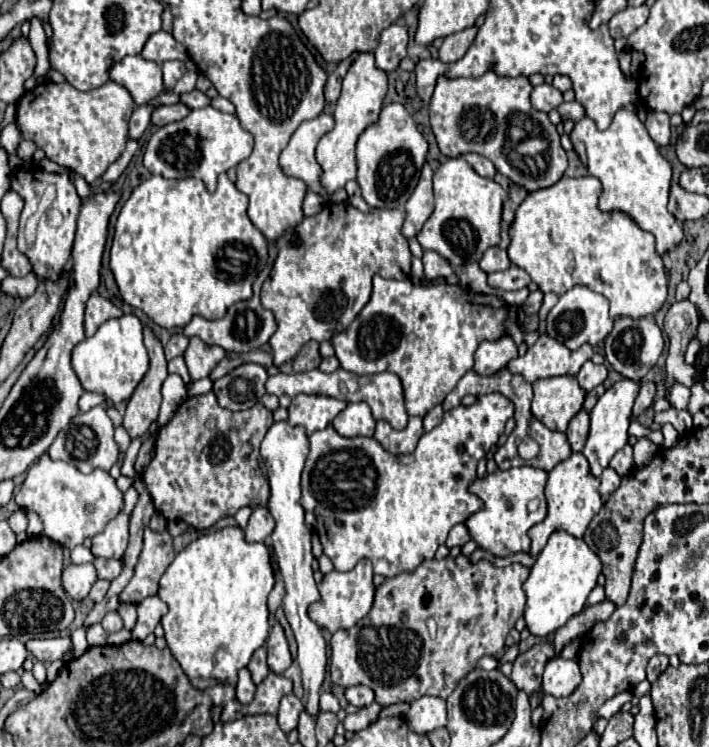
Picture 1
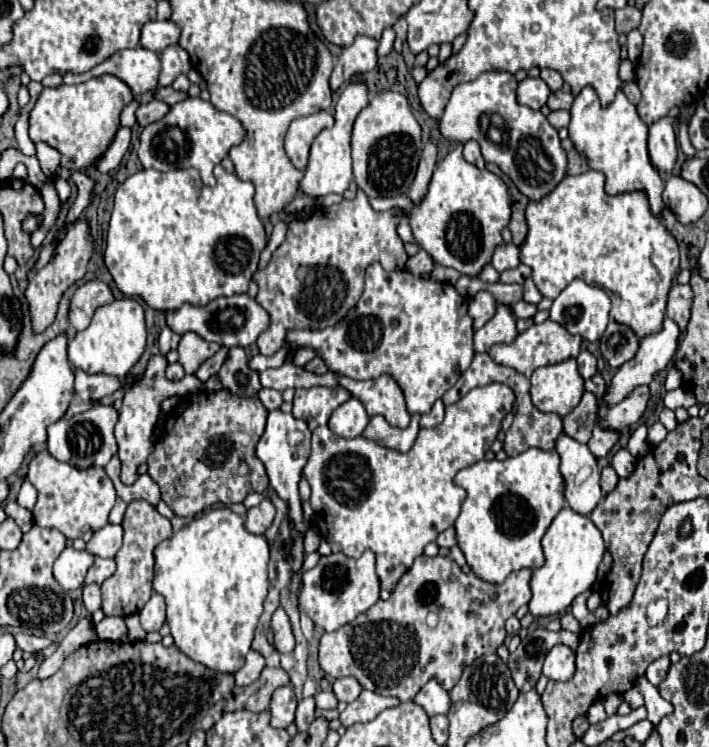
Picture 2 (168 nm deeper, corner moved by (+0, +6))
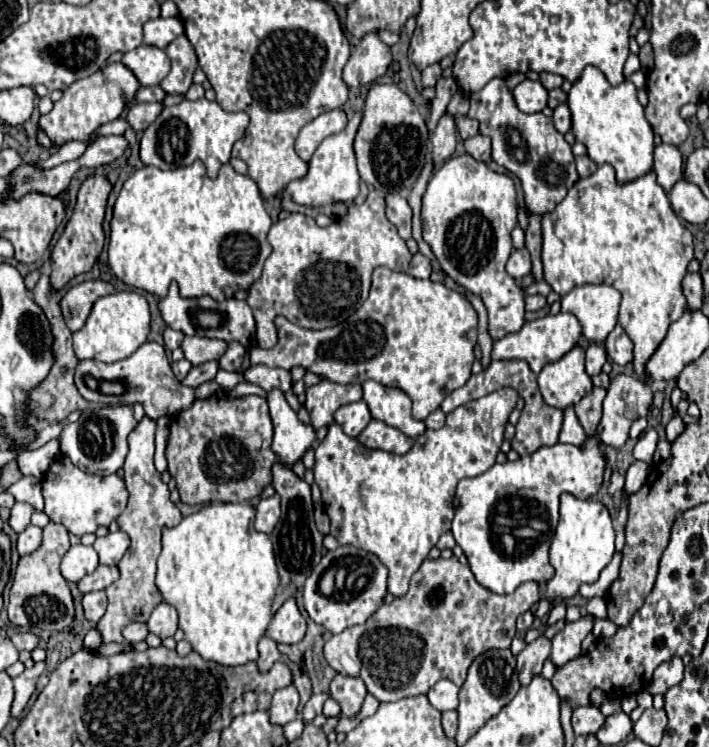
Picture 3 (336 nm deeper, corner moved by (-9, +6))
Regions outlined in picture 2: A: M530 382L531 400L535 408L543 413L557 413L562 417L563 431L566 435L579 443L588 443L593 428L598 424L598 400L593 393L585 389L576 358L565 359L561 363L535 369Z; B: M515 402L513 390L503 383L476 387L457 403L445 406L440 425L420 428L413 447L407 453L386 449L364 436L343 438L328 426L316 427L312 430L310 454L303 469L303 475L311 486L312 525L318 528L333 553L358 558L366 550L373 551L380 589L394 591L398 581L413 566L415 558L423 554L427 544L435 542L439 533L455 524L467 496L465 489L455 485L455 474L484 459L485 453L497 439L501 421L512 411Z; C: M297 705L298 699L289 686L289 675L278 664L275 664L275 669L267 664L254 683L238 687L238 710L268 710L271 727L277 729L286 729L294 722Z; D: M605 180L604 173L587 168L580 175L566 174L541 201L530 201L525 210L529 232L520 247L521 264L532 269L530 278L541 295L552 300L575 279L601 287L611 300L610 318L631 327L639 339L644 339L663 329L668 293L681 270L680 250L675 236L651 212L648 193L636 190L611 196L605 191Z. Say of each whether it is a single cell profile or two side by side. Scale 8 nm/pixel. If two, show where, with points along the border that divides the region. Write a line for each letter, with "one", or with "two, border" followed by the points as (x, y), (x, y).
A: two, border (586, 390), (582, 394), (580, 401), (562, 417)
B: one
C: two, border (288, 686), (286, 684), (279, 686), (272, 693), (268, 709)
D: one

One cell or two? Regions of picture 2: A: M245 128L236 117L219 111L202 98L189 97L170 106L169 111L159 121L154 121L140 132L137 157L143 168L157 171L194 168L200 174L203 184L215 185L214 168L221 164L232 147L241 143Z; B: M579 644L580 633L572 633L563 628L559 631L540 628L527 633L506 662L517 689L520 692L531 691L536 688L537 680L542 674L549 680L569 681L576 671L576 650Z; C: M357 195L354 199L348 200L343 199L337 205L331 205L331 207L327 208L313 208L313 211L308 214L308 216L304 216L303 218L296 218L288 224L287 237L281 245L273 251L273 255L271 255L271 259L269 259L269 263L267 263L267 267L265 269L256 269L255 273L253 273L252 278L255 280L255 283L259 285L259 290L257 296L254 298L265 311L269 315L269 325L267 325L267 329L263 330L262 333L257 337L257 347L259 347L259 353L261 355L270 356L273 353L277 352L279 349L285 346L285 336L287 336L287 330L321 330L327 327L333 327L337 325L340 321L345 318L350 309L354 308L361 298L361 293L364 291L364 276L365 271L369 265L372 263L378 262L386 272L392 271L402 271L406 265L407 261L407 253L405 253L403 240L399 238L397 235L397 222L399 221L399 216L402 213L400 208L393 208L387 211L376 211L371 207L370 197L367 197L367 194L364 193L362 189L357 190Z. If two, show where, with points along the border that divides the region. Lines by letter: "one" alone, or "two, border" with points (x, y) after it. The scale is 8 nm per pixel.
A: one
B: two, border (575, 650), (567, 644), (557, 643), (545, 656), (541, 667), (542, 673)
C: one

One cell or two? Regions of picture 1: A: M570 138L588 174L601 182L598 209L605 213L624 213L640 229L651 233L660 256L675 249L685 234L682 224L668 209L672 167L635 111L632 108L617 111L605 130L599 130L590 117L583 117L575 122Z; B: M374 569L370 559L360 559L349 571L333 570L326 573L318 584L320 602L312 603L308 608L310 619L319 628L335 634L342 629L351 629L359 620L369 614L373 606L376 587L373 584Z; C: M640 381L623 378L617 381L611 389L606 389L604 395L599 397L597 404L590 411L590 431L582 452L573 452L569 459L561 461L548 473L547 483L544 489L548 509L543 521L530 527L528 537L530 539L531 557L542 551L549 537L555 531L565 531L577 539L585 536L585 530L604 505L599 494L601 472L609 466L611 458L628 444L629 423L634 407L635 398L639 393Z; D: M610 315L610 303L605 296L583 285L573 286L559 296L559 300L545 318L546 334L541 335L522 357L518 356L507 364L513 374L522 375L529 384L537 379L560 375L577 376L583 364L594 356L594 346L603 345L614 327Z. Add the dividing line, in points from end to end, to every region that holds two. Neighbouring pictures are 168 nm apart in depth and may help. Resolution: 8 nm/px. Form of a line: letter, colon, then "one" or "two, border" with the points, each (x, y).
A: one
B: one
C: two, border (582, 452), (581, 454), (587, 462), (588, 470), (597, 477)
D: two, border (546, 334), (571, 350), (578, 348), (583, 343), (593, 346)

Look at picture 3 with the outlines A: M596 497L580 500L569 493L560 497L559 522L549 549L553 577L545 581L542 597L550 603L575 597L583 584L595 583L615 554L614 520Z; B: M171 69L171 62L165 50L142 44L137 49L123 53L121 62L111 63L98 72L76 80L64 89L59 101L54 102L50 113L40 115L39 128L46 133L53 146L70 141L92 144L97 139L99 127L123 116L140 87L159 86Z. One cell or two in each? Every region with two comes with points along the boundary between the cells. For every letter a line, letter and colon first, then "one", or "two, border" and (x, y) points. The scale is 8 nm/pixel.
A: one
B: two, border (120, 62), (134, 75), (141, 86)

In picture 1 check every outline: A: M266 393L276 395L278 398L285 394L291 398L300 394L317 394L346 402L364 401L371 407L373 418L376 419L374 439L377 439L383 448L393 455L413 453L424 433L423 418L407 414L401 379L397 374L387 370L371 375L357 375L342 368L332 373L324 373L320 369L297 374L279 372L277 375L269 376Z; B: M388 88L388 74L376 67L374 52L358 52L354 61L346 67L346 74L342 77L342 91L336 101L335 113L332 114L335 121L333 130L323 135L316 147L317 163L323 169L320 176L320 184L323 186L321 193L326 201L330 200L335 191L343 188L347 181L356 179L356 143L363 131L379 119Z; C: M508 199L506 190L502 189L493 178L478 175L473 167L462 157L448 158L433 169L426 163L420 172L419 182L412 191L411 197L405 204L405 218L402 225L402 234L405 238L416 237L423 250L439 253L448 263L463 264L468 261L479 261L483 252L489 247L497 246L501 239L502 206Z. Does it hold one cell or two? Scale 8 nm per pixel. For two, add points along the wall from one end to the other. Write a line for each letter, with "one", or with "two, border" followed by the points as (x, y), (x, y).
A: two, border (408, 416), (407, 424), (397, 429), (386, 420), (376, 420)
B: one
C: two, border (434, 169), (431, 176), (433, 209), (422, 224), (416, 238)

